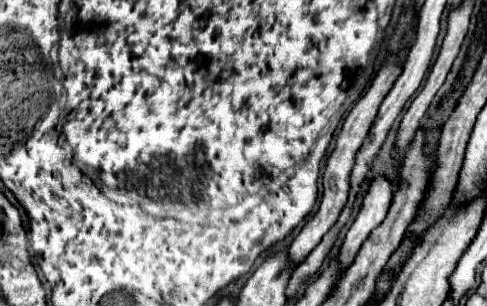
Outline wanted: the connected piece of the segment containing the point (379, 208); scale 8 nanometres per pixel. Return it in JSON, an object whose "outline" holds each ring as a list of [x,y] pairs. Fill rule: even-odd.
{"outline":[[[376,176],[370,180],[368,192],[364,194],[362,200],[362,208],[356,220],[352,222],[352,226],[348,228],[340,248],[340,260],[344,270],[352,264],[352,258],[360,250],[364,238],[384,220],[384,214],[388,212],[388,206],[392,202],[392,194],[394,194],[394,184],[386,176]]]}

